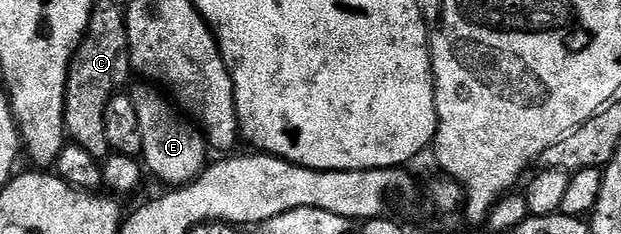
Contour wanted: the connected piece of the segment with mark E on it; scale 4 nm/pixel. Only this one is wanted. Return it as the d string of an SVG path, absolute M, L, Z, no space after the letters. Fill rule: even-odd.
M149 83L140 84L132 86L131 96L139 115L139 128L143 130L141 157L144 168L148 172L150 169L159 180L166 181L166 186L187 185L200 177L207 168L211 154L207 138L188 116L179 112L178 106L160 88Z

